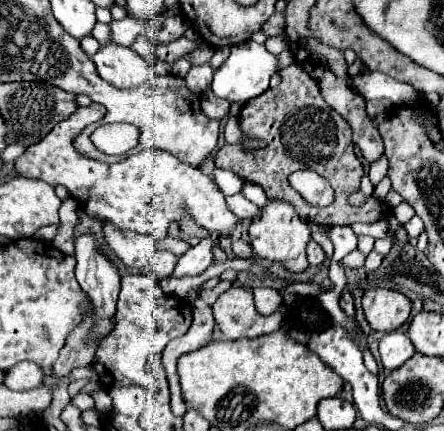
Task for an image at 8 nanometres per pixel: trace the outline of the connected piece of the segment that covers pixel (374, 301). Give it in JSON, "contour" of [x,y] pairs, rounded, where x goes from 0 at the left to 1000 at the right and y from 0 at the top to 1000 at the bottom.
{"contour":[[[822,673],[818,724],[840,766],[881,770],[894,766],[926,724],[926,696],[894,673]]]}

